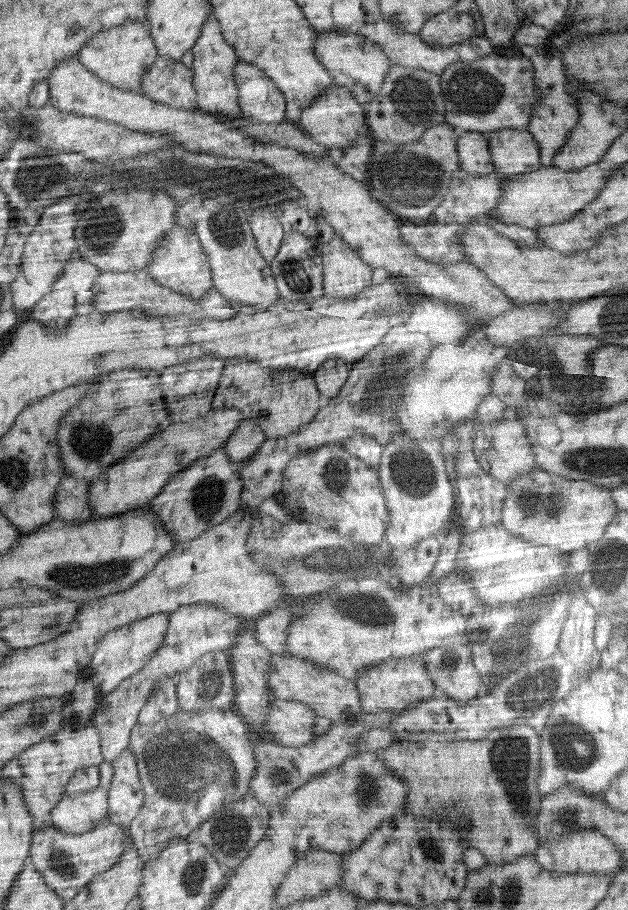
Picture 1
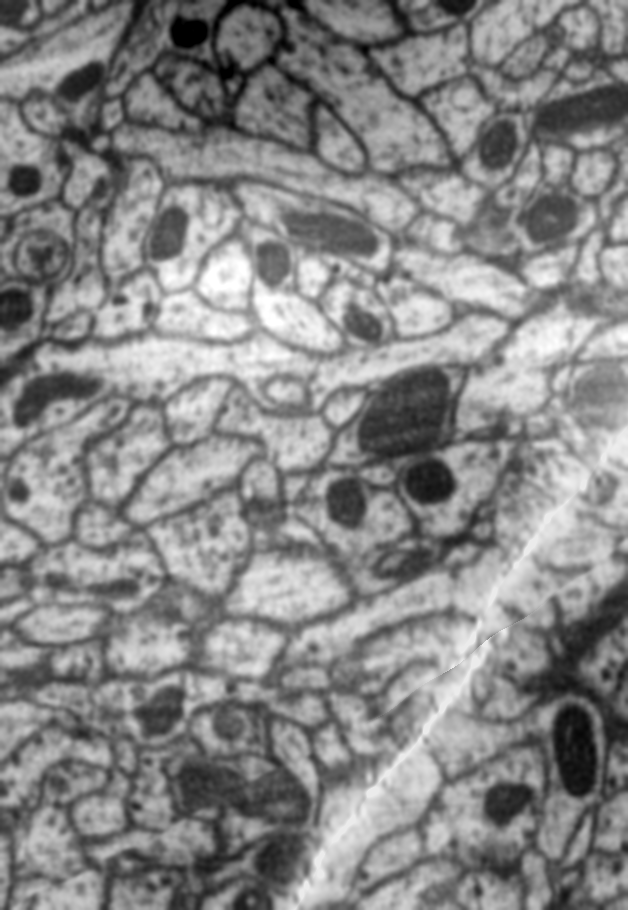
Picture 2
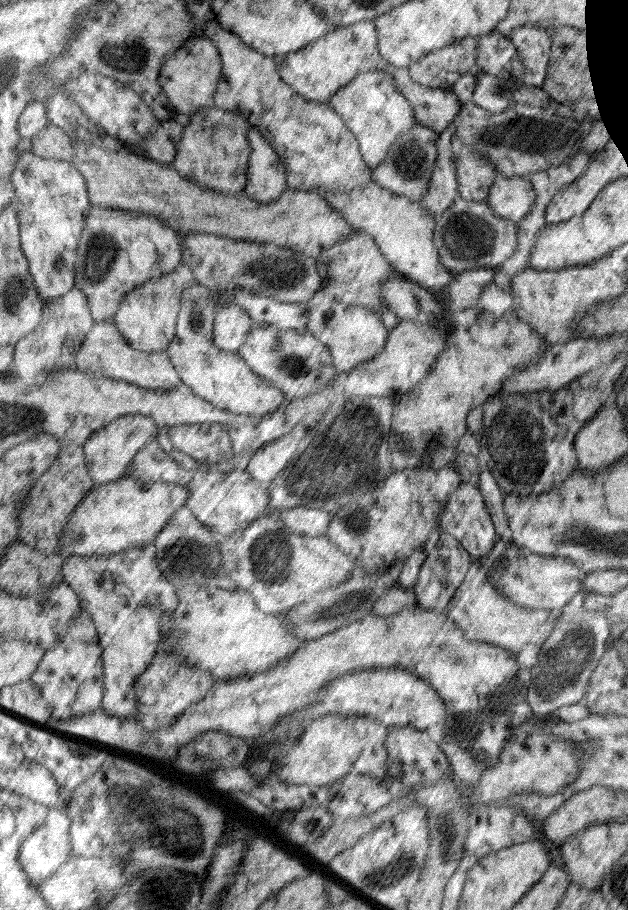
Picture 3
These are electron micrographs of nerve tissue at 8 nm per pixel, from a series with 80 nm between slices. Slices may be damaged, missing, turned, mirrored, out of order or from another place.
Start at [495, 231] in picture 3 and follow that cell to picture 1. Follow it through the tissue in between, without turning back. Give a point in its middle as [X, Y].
[471, 196]

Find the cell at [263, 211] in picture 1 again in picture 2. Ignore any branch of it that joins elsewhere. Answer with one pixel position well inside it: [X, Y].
[312, 276]

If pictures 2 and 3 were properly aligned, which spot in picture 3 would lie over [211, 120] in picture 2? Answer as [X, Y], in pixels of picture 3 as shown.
[148, 155]

